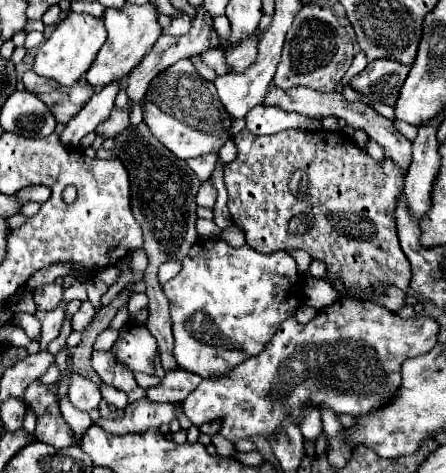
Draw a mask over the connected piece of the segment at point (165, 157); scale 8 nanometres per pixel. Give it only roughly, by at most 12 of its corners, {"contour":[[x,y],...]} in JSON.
{"contour":[[148,126],[118,136],[144,230],[146,328],[178,370],[158,266],[198,240],[200,178]]}

